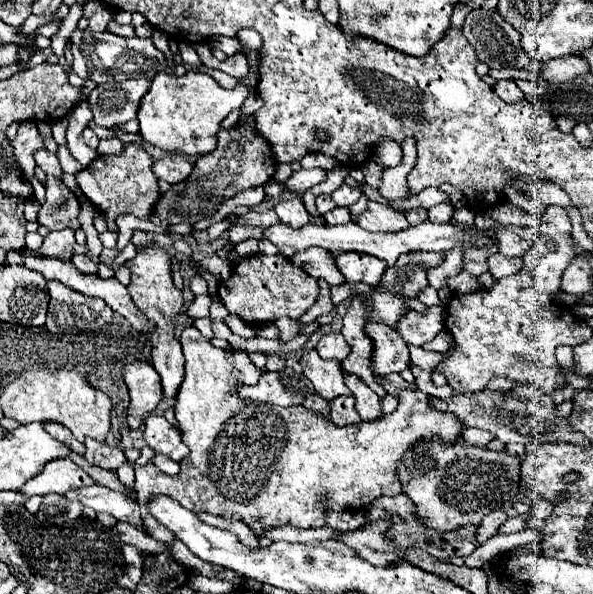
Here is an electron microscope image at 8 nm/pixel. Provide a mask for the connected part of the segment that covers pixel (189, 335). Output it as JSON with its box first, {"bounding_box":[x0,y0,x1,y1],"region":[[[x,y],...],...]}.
{"bounding_box":[135,326,463,544],"region":[[[187,326],[181,334],[181,346],[183,346],[183,354],[185,354],[185,380],[179,388],[179,394],[177,394],[177,404],[175,404],[175,418],[179,422],[179,428],[181,428],[181,436],[183,436],[183,442],[185,446],[189,446],[189,456],[181,462],[181,472],[177,476],[169,476],[169,474],[161,474],[157,466],[153,464],[147,464],[147,466],[135,466],[135,490],[139,494],[139,504],[141,504],[141,516],[143,516],[143,524],[147,528],[147,532],[155,538],[155,540],[161,540],[165,544],[171,544],[175,540],[175,534],[171,530],[167,530],[165,526],[161,526],[147,510],[145,510],[145,502],[151,494],[167,494],[171,496],[173,500],[177,500],[181,506],[185,506],[187,510],[193,510],[193,512],[209,512],[209,514],[215,514],[215,516],[225,516],[225,518],[239,518],[243,520],[255,536],[261,536],[263,530],[267,528],[273,528],[273,526],[283,526],[283,524],[289,524],[289,526],[295,526],[295,528],[321,528],[325,526],[325,520],[323,520],[323,512],[327,508],[331,510],[363,510],[365,506],[369,506],[377,496],[397,496],[401,492],[401,484],[399,480],[395,480],[395,464],[399,464],[399,460],[403,458],[403,454],[407,452],[407,448],[411,448],[411,444],[417,444],[419,440],[429,440],[431,436],[439,436],[439,440],[443,440],[443,444],[457,444],[461,434],[463,434],[463,424],[459,424],[459,420],[455,420],[455,416],[451,416],[451,412],[439,412],[435,408],[431,408],[431,400],[433,396],[431,394],[425,394],[421,392],[419,388],[415,390],[403,390],[401,392],[401,398],[399,398],[399,406],[395,412],[387,414],[383,420],[371,420],[371,422],[359,422],[359,424],[351,424],[347,428],[337,428],[335,424],[331,424],[329,418],[325,418],[323,414],[319,412],[313,412],[305,406],[291,406],[289,410],[289,416],[259,416],[253,402],[251,400],[243,400],[235,394],[233,390],[233,384],[235,382],[247,382],[247,384],[255,384],[259,380],[259,376],[263,374],[261,368],[257,368],[249,354],[247,352],[233,352],[233,350],[219,350],[215,348],[209,340],[205,340],[201,336],[201,332],[193,326]]]}

